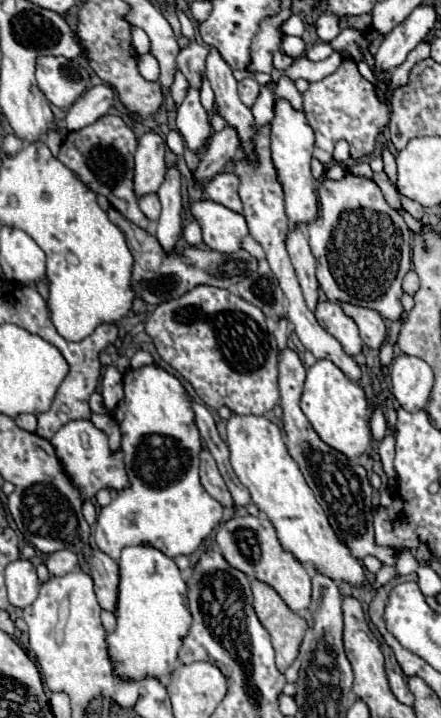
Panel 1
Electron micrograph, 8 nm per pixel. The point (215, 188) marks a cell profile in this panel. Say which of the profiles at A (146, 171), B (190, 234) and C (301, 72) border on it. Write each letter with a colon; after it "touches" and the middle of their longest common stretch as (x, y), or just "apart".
A: apart
B: apart
C: apart

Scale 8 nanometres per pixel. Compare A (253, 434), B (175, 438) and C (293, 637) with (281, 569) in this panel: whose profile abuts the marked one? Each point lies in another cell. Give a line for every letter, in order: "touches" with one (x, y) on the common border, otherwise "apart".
A: touches (280, 541)
B: touches (218, 526)
C: touches (277, 593)

